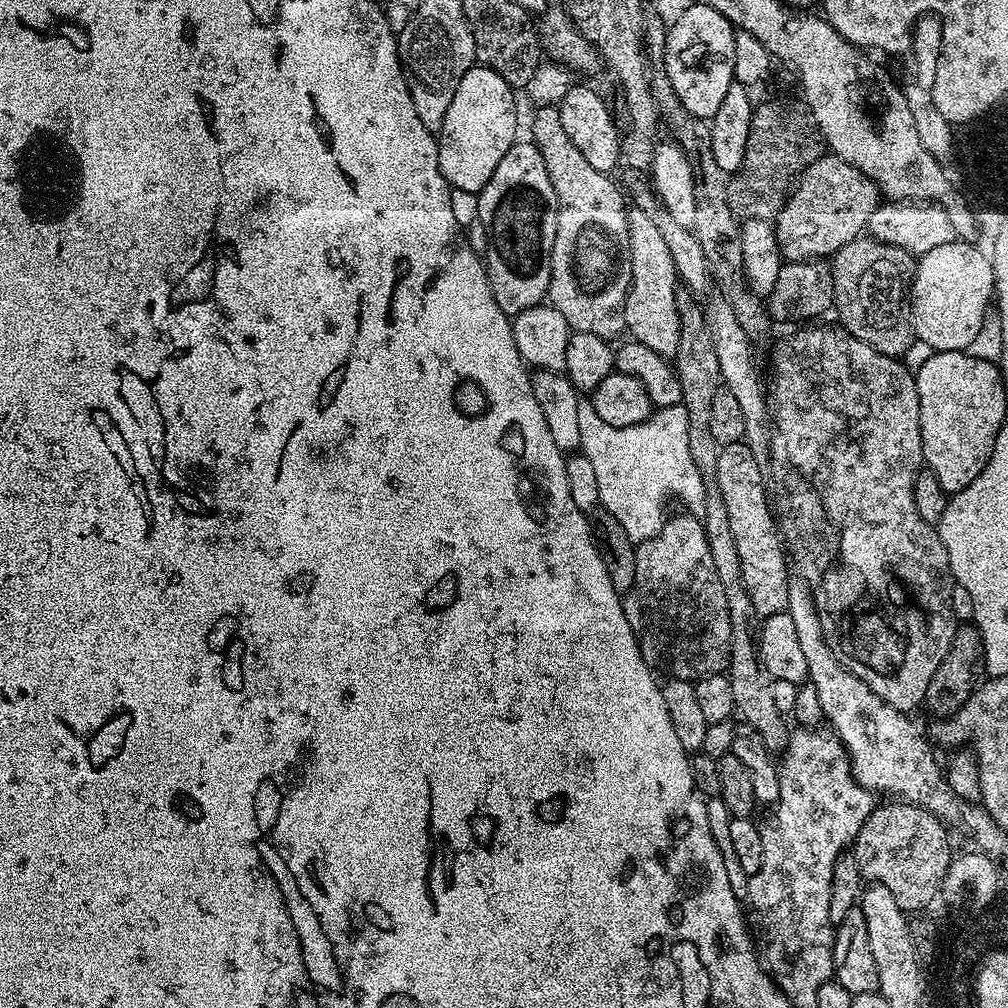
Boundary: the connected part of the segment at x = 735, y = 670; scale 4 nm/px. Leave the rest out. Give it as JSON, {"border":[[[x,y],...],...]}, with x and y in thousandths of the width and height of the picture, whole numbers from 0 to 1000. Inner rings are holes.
{"border":[[[679,284],[672,285],[671,303],[673,304],[673,347],[669,354],[669,364],[673,383],[677,383],[675,400],[681,407],[681,415],[685,415],[685,452],[688,454],[688,462],[692,462],[694,472],[698,475],[698,506],[696,519],[700,526],[700,534],[704,538],[704,550],[708,553],[708,565],[712,565],[712,573],[720,585],[720,601],[724,605],[724,629],[726,630],[726,652],[722,655],[720,670],[728,681],[728,700],[733,713],[737,717],[748,720],[752,724],[756,736],[768,748],[777,747],[782,739],[784,729],[783,715],[779,707],[772,704],[766,688],[767,673],[754,655],[751,636],[748,634],[748,619],[751,614],[748,597],[744,597],[744,589],[740,589],[740,581],[736,577],[736,562],[732,558],[732,544],[728,542],[728,532],[724,530],[724,514],[720,511],[720,500],[716,498],[716,486],[712,486],[710,463],[712,450],[716,443],[704,431],[704,411],[708,391],[716,383],[712,351],[708,348],[708,335],[704,335],[702,320],[698,314],[699,307],[694,306],[695,300]]]}

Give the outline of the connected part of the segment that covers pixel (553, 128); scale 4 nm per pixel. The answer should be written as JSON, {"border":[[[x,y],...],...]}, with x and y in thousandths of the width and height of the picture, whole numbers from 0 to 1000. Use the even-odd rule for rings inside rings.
{"border":[[[542,103],[531,108],[528,115],[528,132],[526,138],[534,145],[534,153],[538,153],[538,161],[542,161],[542,170],[546,172],[546,181],[550,185],[550,192],[556,198],[554,204],[554,228],[550,232],[550,248],[546,256],[546,284],[542,295],[562,315],[568,329],[593,331],[593,335],[604,339],[610,333],[619,333],[619,305],[621,292],[627,279],[625,260],[623,259],[623,206],[621,194],[606,178],[604,172],[589,169],[581,156],[575,152],[573,145],[565,141],[562,129],[558,126],[556,108],[553,104]]]}

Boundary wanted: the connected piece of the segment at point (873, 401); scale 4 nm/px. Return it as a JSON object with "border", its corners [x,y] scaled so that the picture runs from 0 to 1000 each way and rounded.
{"border":[[[798,323],[786,333],[786,337],[778,337],[766,349],[766,378],[762,377],[760,381],[760,394],[762,404],[764,406],[764,420],[766,422],[766,434],[764,435],[764,446],[762,447],[762,455],[764,457],[764,472],[770,475],[770,480],[774,483],[774,504],[772,500],[772,520],[776,525],[777,535],[780,537],[781,543],[790,551],[791,560],[788,560],[789,566],[804,581],[806,592],[808,593],[808,601],[812,605],[812,613],[815,617],[815,629],[817,636],[821,638],[827,653],[831,657],[835,657],[835,661],[843,669],[847,669],[851,673],[855,673],[855,677],[859,677],[859,681],[863,681],[863,685],[867,685],[867,688],[871,688],[871,692],[875,692],[883,700],[887,700],[887,704],[892,706],[908,707],[909,701],[914,701],[919,692],[919,685],[923,681],[923,673],[927,673],[927,668],[931,665],[931,661],[935,658],[935,653],[938,653],[938,645],[942,645],[942,637],[946,633],[950,622],[950,616],[943,603],[943,585],[946,580],[944,566],[940,561],[938,554],[938,542],[935,542],[933,531],[929,529],[928,523],[921,520],[915,514],[915,510],[911,510],[911,502],[907,502],[907,478],[911,474],[911,470],[918,463],[917,447],[915,446],[915,427],[913,426],[913,400],[911,399],[911,387],[909,386],[909,374],[906,366],[900,365],[897,359],[894,359],[888,353],[880,353],[871,347],[867,347],[867,343],[863,343],[859,339],[855,339],[851,335],[847,335],[847,331],[843,331],[836,323],[828,323],[829,325],[806,325],[810,323]]]}

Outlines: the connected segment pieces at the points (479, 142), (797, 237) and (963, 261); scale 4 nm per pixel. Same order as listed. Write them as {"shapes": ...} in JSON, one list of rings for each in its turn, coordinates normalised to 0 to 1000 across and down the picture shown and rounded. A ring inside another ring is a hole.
{"shapes":[[[[469,65],[454,81],[450,101],[446,101],[435,132],[435,165],[445,185],[475,192],[486,181],[486,173],[514,138],[512,95],[499,77],[479,65]]],[[[824,153],[815,154],[790,179],[768,217],[774,253],[779,259],[816,259],[835,244],[854,237],[863,214],[875,201],[875,191],[855,169]]],[[[958,238],[934,242],[912,255],[908,276],[905,278],[904,308],[906,332],[928,349],[957,348],[969,333],[974,323],[975,313],[981,309],[987,293],[983,255]]]]}

